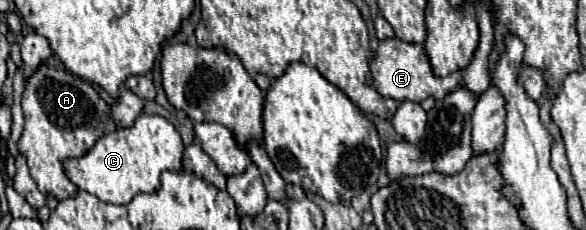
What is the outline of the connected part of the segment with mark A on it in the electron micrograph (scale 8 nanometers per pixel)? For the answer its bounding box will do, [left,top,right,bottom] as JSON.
[16,63,116,199]

